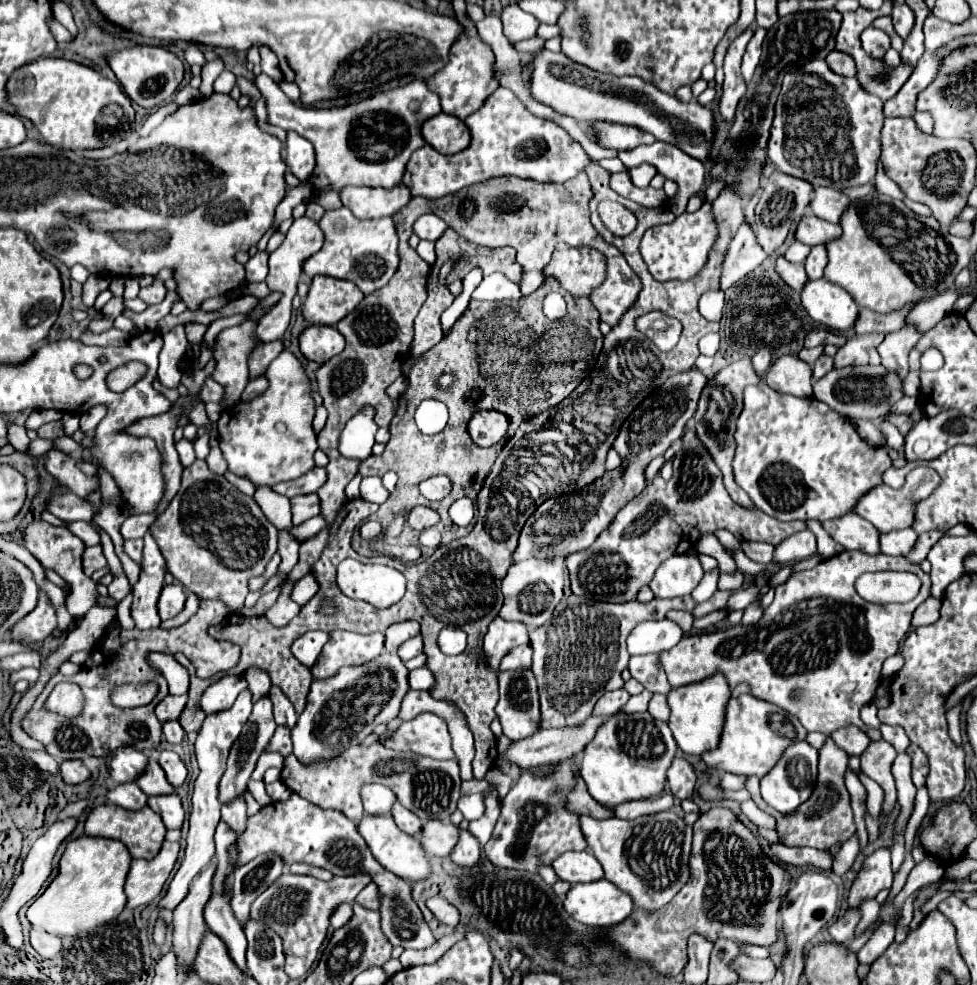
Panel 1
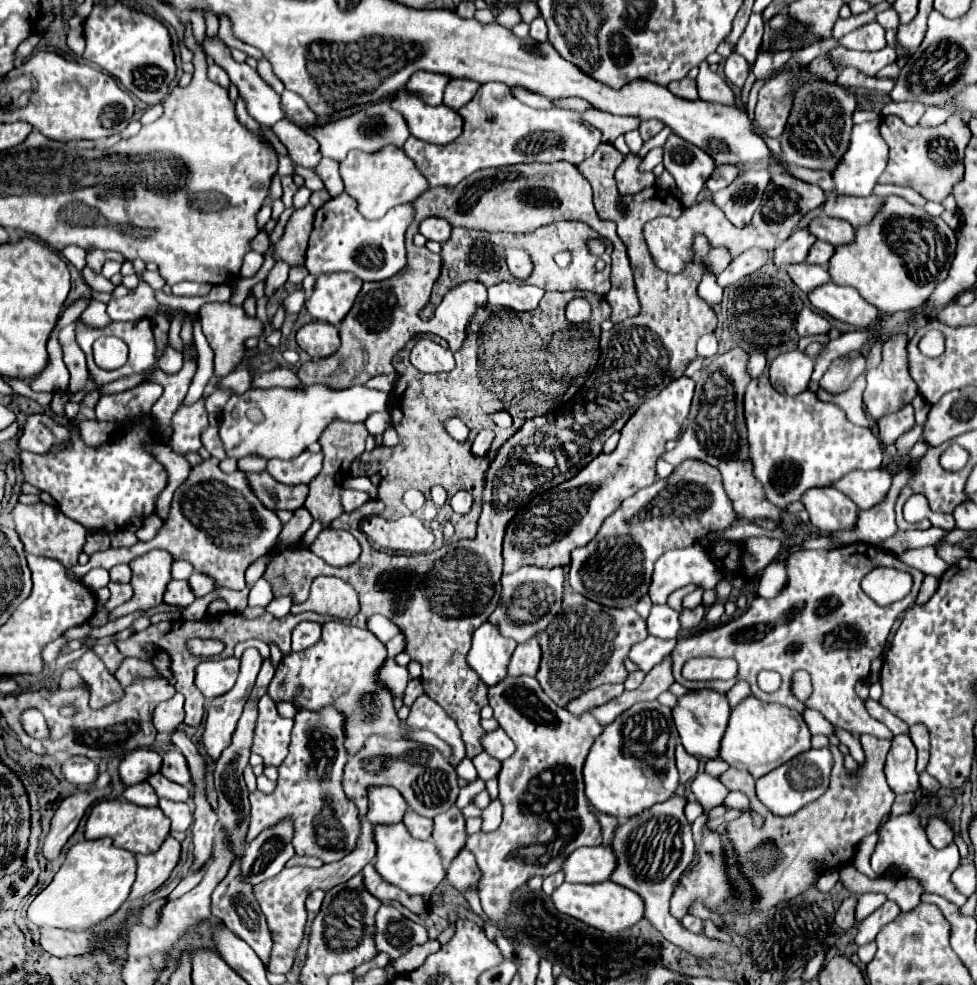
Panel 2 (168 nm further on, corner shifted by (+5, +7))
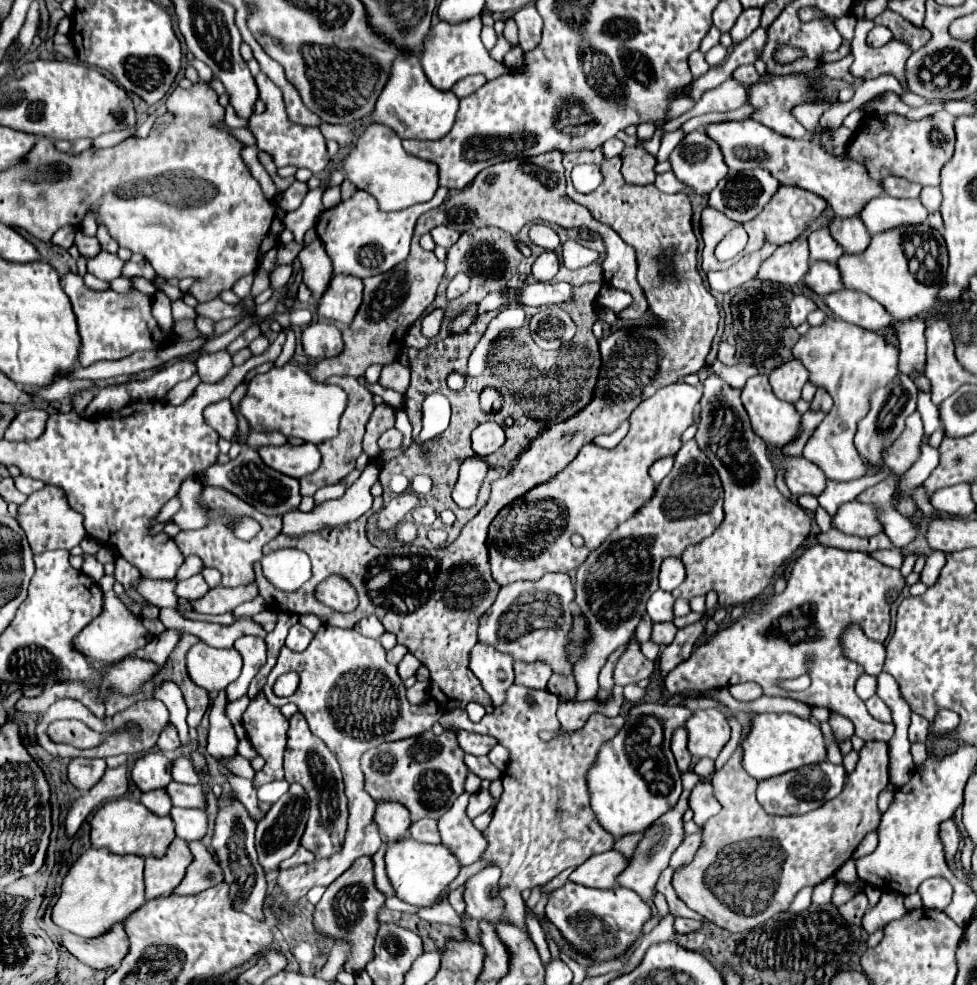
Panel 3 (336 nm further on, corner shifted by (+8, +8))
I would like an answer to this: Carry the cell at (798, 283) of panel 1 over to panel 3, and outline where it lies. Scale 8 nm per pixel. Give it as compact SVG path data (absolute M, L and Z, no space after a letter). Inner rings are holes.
M811 262L809 272L805 274L803 282L817 294L831 294L845 288L841 282L837 264L831 264L831 262Z

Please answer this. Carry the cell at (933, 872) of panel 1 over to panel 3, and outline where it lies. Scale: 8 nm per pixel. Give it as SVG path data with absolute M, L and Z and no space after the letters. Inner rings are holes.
M883 892L879 902L869 908L863 916L863 928L867 934L873 934L879 928L885 928L889 922L899 920L907 914L903 906L903 894L899 892Z

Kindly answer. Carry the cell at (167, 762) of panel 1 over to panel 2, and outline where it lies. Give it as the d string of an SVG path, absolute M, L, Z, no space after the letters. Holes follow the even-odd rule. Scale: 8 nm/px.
M166 751L162 757L162 775L168 777L174 783L188 785L190 783L190 771L186 765L186 759L180 751Z

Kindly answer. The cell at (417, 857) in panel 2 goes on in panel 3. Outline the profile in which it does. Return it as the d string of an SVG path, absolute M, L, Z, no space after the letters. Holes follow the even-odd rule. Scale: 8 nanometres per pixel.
M401 840L387 846L385 854L387 862L387 876L395 888L395 894L399 900L413 904L417 908L431 908L447 898L445 892L449 884L459 876L461 862L451 854L451 850L443 844L421 844L417 840Z

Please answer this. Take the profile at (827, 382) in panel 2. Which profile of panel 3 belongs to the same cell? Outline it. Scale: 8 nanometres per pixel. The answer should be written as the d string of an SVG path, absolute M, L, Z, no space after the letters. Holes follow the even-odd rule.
M817 390L817 394L815 394L809 410L813 410L813 412L825 412L827 414L831 410L831 406L833 406L831 396L825 390Z

